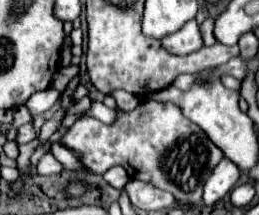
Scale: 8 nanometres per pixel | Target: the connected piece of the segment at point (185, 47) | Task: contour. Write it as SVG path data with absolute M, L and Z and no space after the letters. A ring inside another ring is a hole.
M191 20L187 24L183 24L175 34L169 34L167 38L163 38L161 44L165 50L169 50L171 54L177 54L177 56L185 56L185 54L199 50L203 46L203 42L201 42L197 22Z

